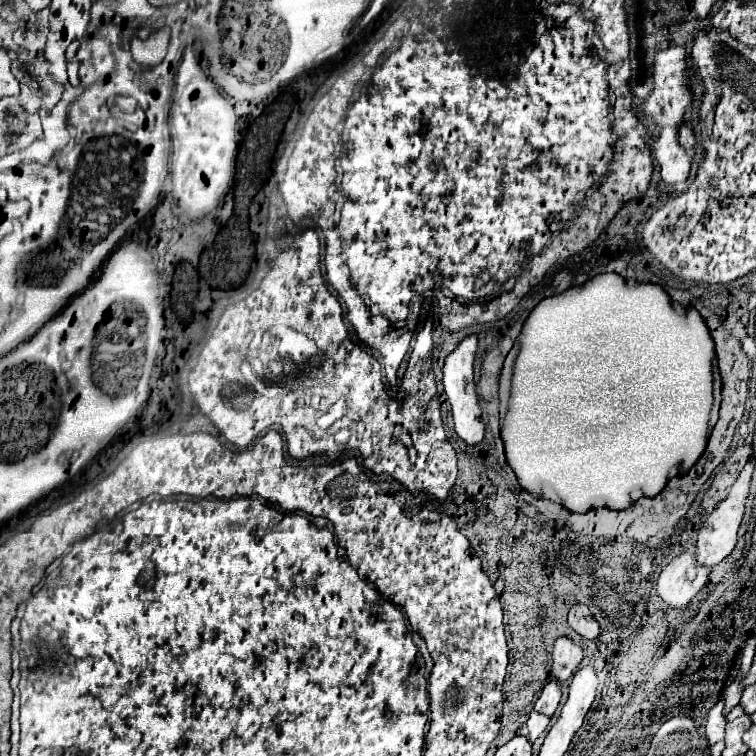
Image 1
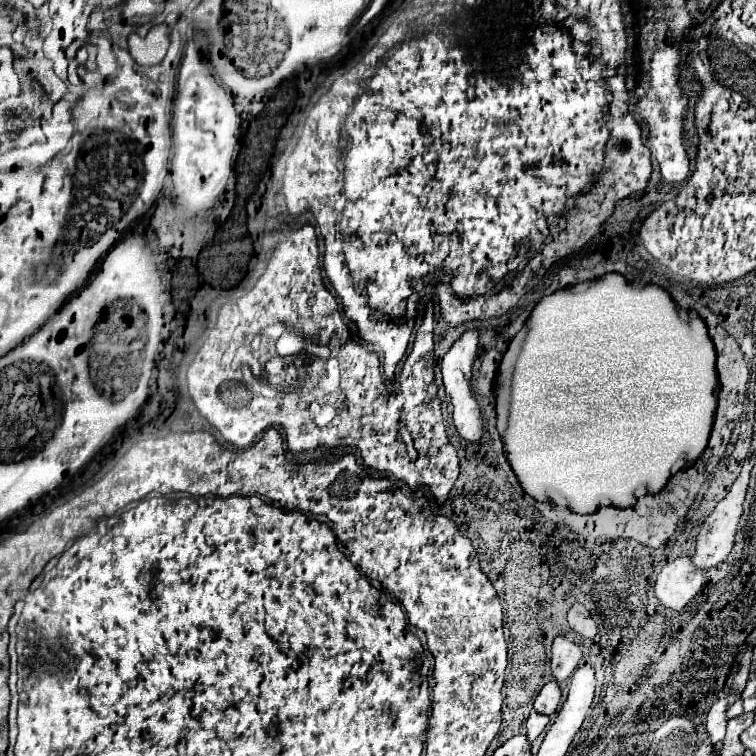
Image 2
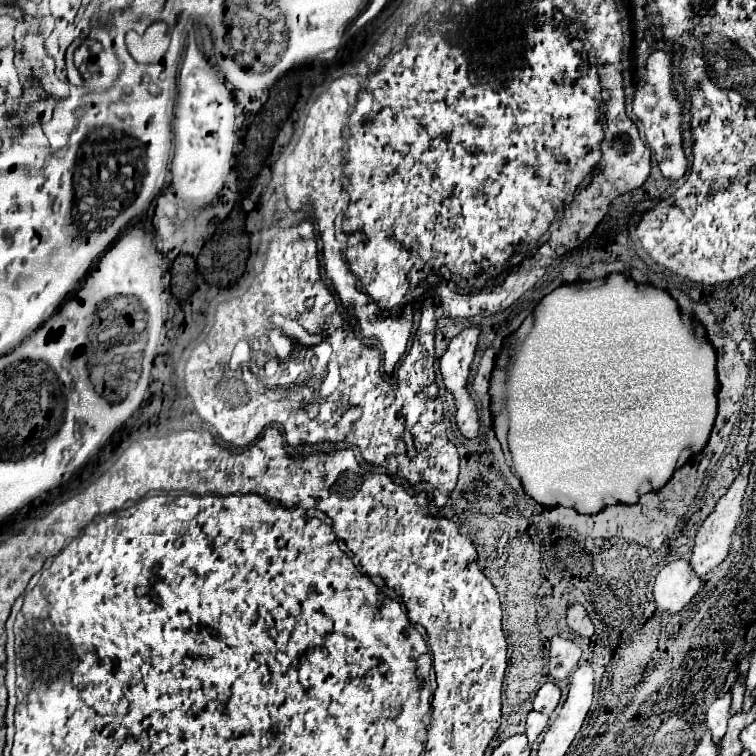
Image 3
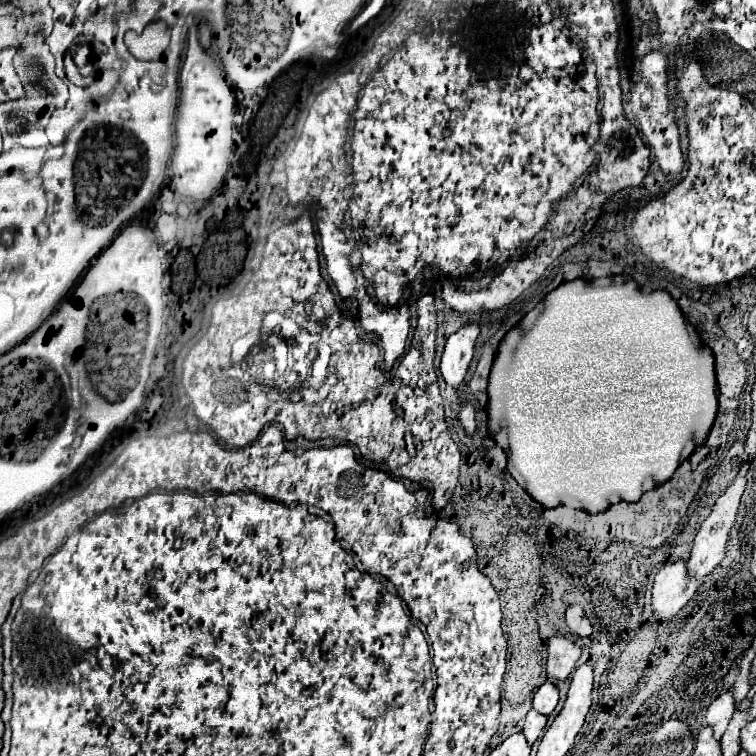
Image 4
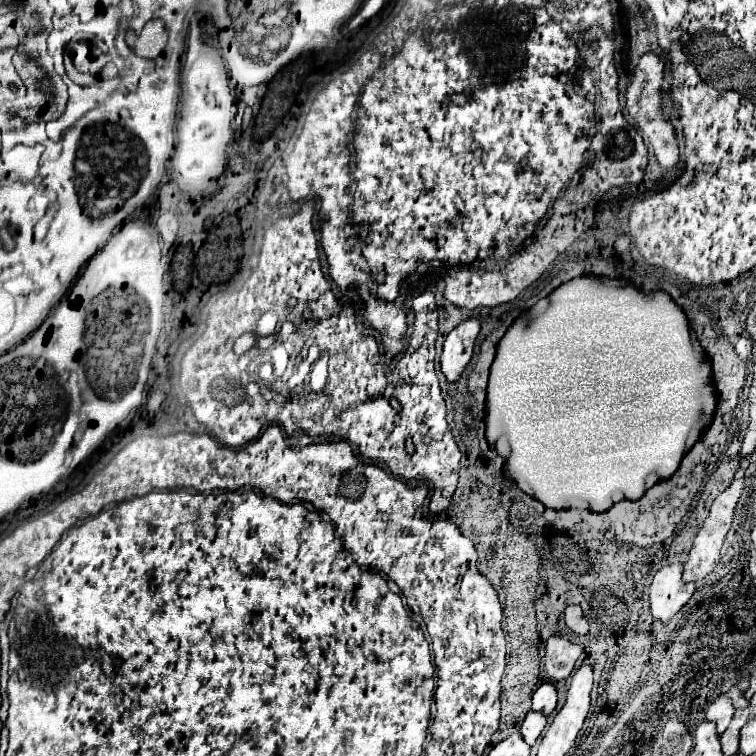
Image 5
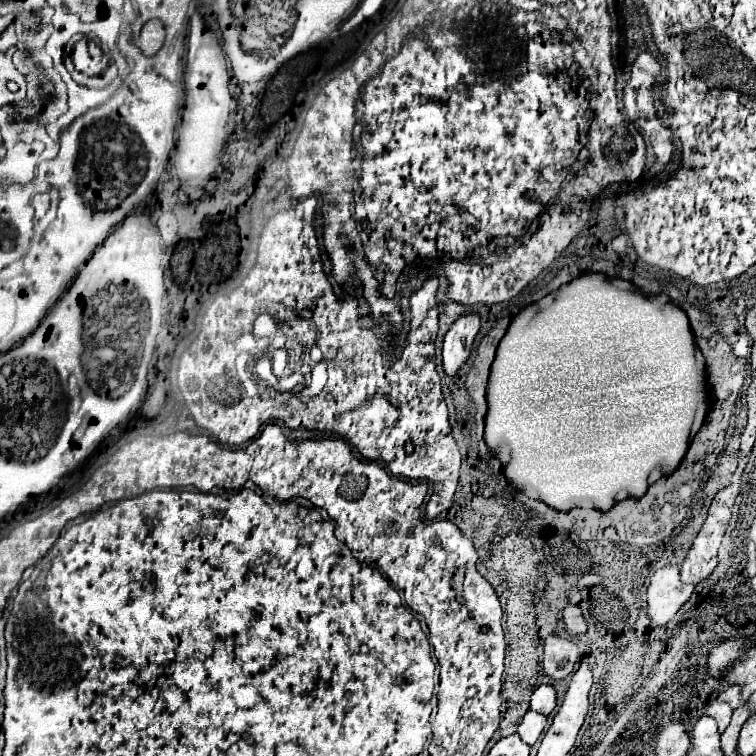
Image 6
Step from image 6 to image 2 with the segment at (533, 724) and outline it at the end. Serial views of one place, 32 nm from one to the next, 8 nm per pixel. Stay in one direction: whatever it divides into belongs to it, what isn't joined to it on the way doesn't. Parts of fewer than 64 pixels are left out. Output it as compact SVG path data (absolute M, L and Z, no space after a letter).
M530 712L530 716L528 716L528 720L526 720L526 728L528 728L528 740L530 742L534 742L538 736L540 736L540 732L546 728L546 724L548 724L548 716L546 714L538 714L538 712Z

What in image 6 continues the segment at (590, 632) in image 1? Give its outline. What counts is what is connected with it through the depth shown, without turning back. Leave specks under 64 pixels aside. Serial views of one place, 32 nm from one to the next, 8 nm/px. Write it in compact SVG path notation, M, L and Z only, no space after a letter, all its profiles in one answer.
M566 606L564 608L564 624L572 634L584 634L586 632L586 622L584 622L578 606Z

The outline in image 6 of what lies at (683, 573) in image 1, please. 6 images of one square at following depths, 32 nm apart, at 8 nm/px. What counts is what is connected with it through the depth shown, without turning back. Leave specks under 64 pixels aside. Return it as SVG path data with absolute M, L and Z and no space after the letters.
M666 566L664 570L656 570L650 580L646 594L648 594L648 618L652 628L666 626L694 592L692 584L680 582L678 572L680 572L678 566Z

